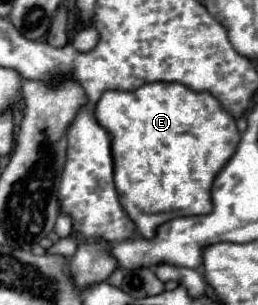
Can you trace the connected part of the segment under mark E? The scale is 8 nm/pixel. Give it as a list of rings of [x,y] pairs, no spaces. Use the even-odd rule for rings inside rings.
[[[154,82],[154,84],[144,84],[142,88],[134,90],[134,92],[118,92],[118,90],[108,90],[102,94],[100,102],[96,104],[96,120],[110,132],[112,136],[112,156],[114,156],[114,184],[118,190],[118,198],[122,208],[126,210],[126,214],[130,216],[130,220],[136,224],[138,234],[144,236],[146,240],[152,240],[158,232],[158,228],[174,218],[180,216],[202,216],[202,214],[210,214],[212,212],[212,196],[210,196],[210,188],[212,182],[216,178],[216,174],[226,166],[226,162],[232,158],[232,154],[236,152],[236,146],[240,142],[240,132],[236,128],[234,118],[222,110],[222,106],[218,104],[218,100],[208,94],[208,92],[194,92],[190,88],[186,88],[184,84],[162,84],[162,82]]]

